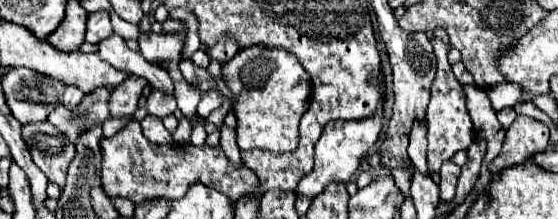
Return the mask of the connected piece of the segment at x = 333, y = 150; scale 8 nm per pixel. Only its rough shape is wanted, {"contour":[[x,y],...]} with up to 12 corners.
{"contour":[[375,118],[329,122],[315,144],[315,168],[297,194],[315,198],[331,182],[347,184],[377,142]]}

